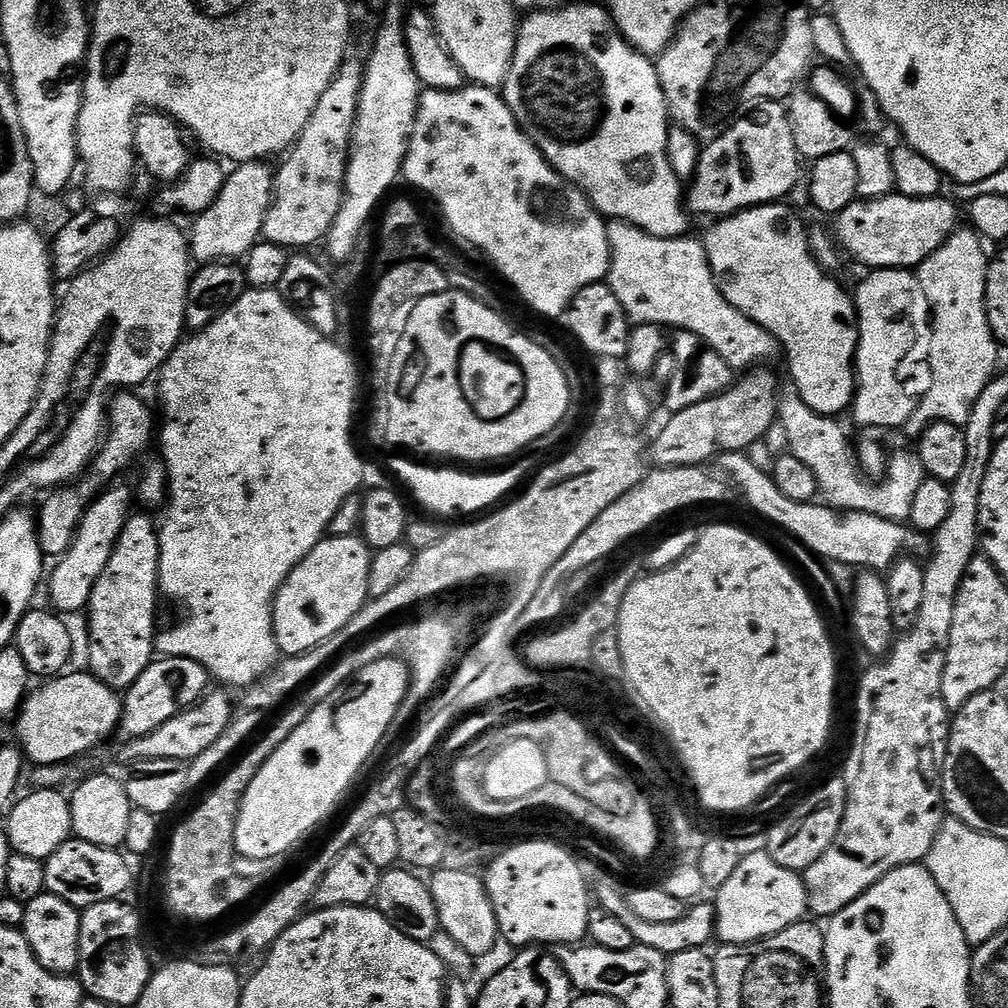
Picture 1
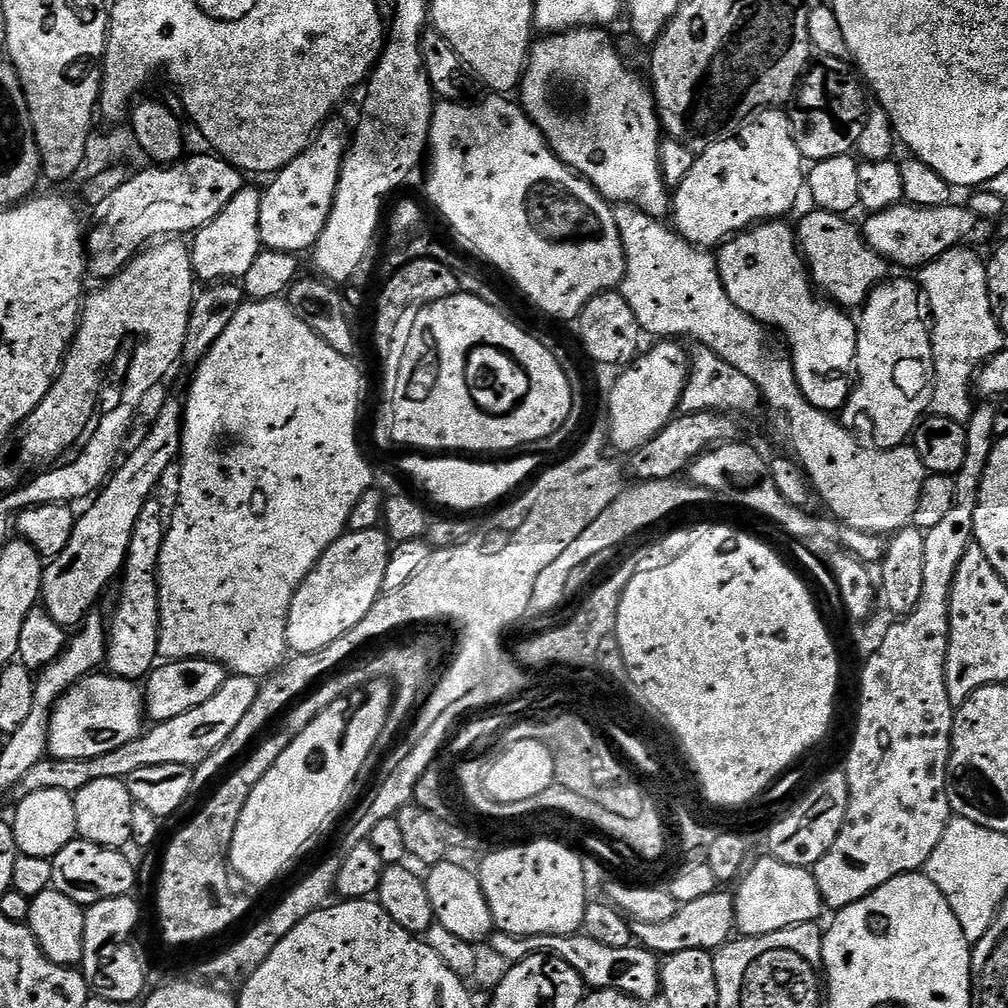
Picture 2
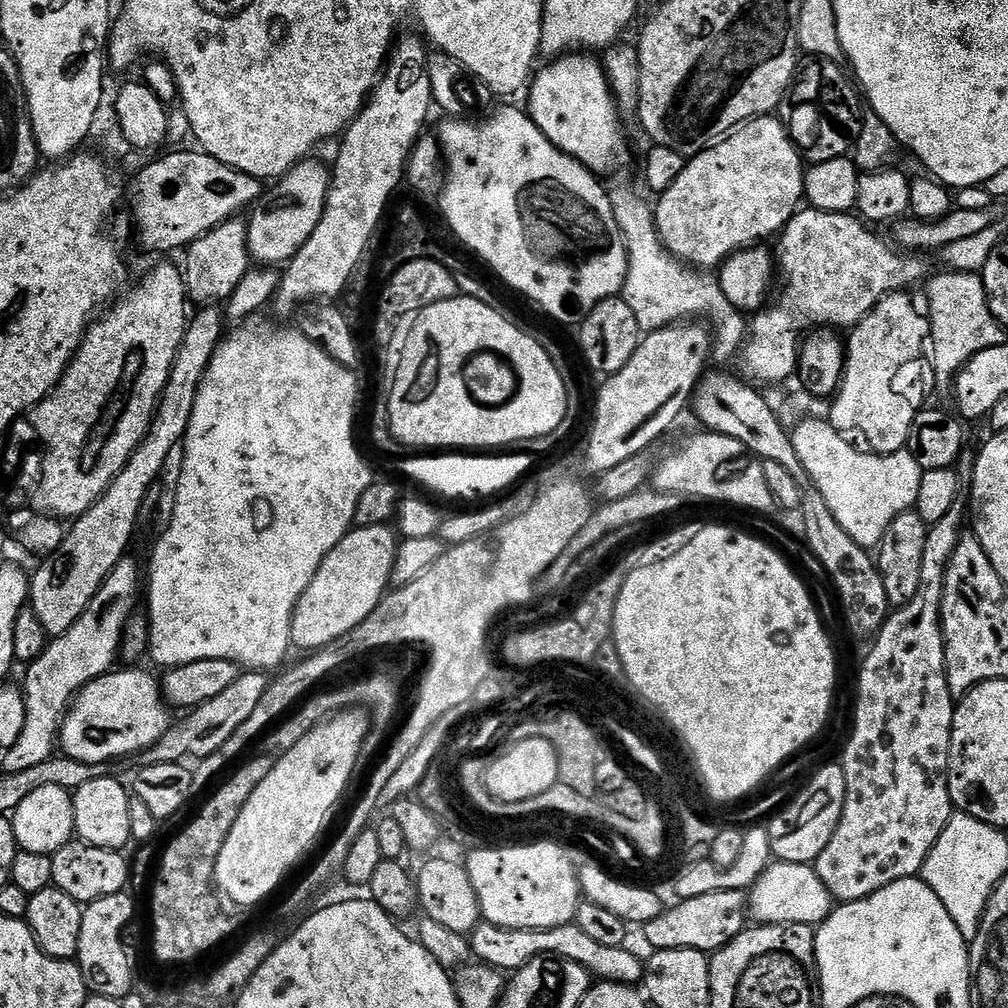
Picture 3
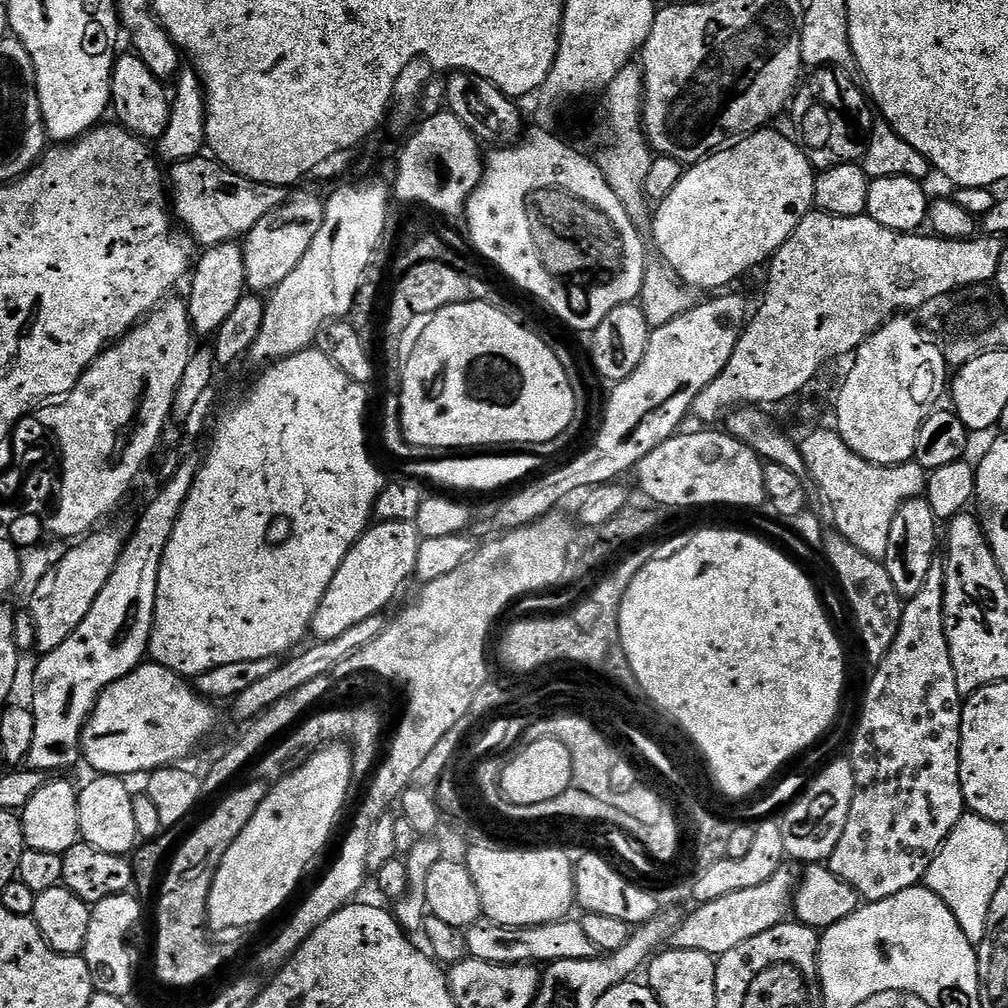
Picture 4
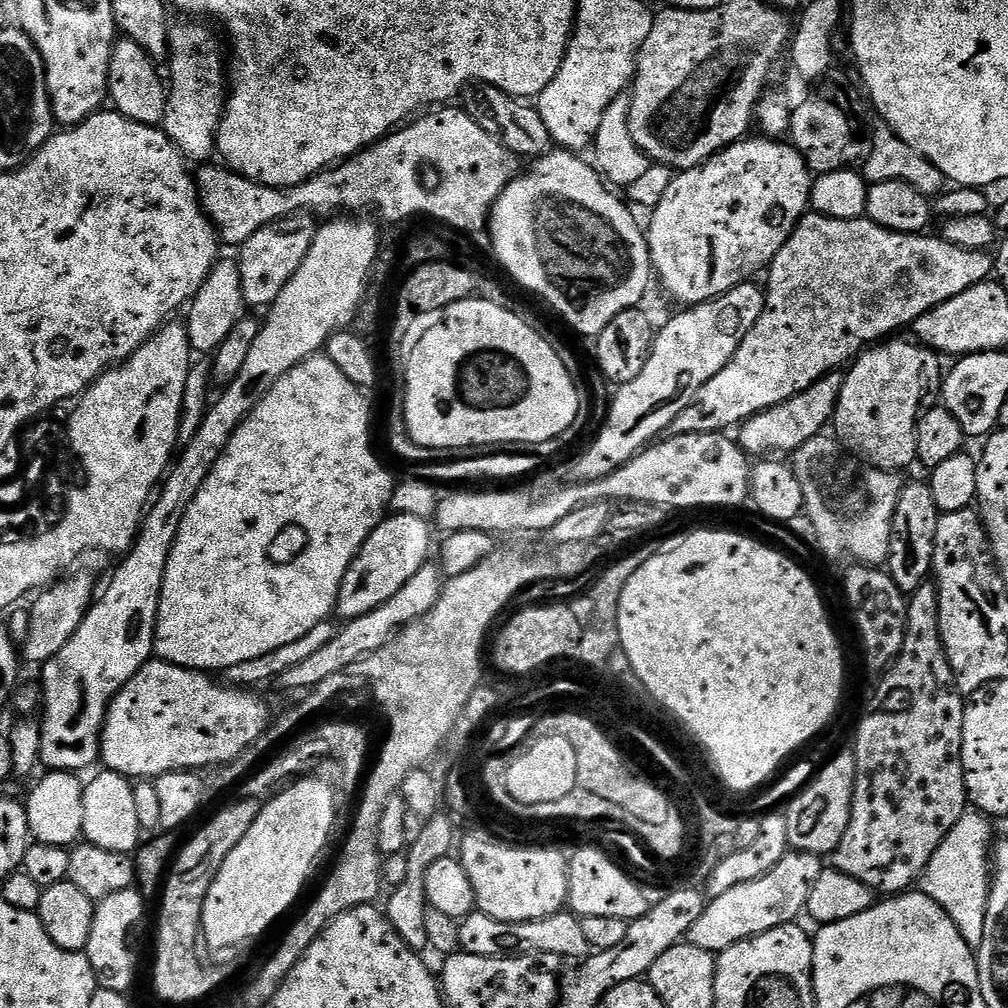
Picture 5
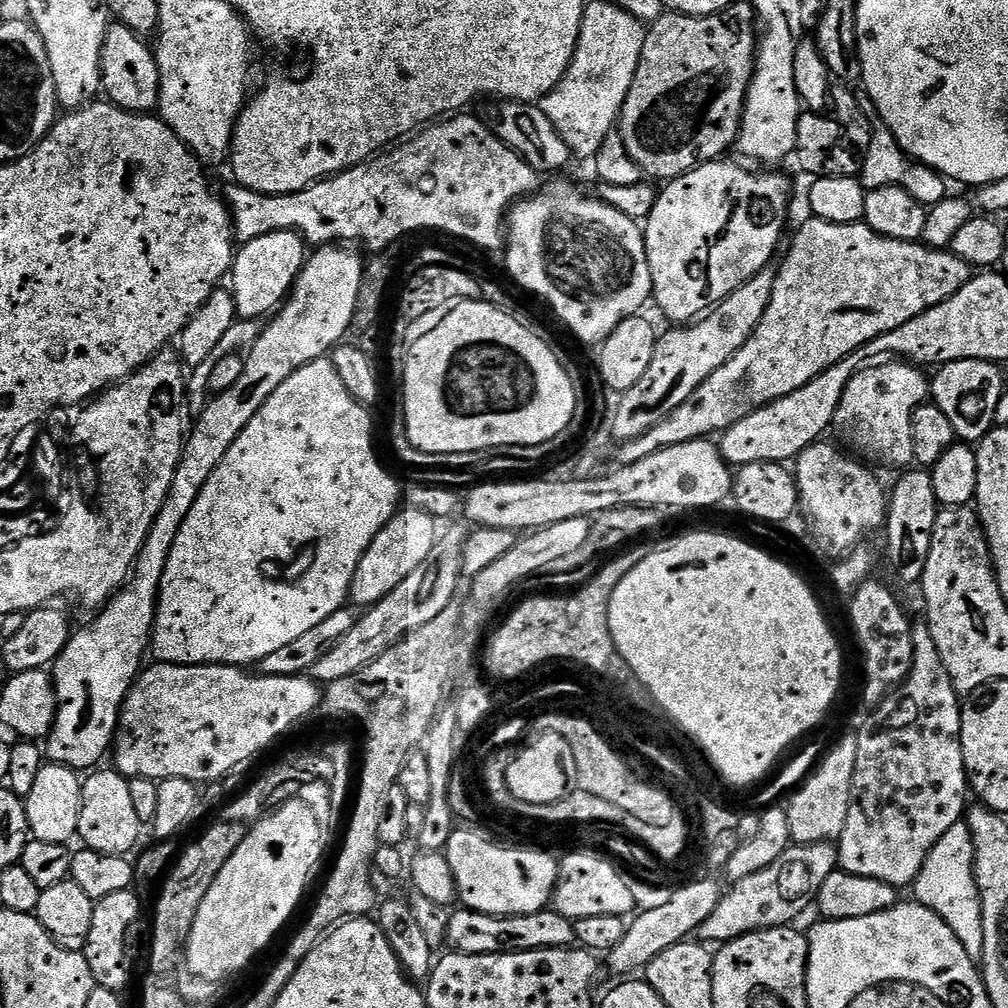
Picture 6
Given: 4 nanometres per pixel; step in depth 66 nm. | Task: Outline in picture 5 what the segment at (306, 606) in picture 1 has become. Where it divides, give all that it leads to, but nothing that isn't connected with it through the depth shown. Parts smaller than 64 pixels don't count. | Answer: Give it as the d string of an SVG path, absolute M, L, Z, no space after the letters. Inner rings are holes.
M392 514L381 520L380 525L364 540L360 552L350 562L346 576L342 578L340 593L336 599L335 615L347 622L382 606L386 598L398 594L418 570L429 563L428 547L432 536L428 533L428 520L414 518L414 514Z

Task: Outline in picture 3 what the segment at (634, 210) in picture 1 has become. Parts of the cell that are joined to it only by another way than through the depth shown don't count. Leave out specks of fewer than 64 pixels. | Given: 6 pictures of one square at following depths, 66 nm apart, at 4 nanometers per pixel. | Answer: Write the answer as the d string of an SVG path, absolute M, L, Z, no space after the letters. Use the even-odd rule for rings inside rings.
M565 54L553 59L535 73L530 84L532 97L526 105L533 122L540 127L542 134L558 150L567 156L572 156L580 164L586 165L597 177L604 178L608 168L620 168L628 160L628 140L624 137L622 113L617 105L616 97L612 94L612 85L606 75L603 63L595 60L592 54Z

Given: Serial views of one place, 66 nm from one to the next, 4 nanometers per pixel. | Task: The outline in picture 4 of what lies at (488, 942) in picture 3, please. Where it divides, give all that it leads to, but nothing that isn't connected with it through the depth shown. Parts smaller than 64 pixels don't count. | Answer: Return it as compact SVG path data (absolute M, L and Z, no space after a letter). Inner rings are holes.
M481 918L467 928L466 946L471 959L495 964L539 962L547 966L553 960L594 960L598 956L594 942L586 938L579 919L576 918L565 918L534 926L502 926L493 924L491 919Z

